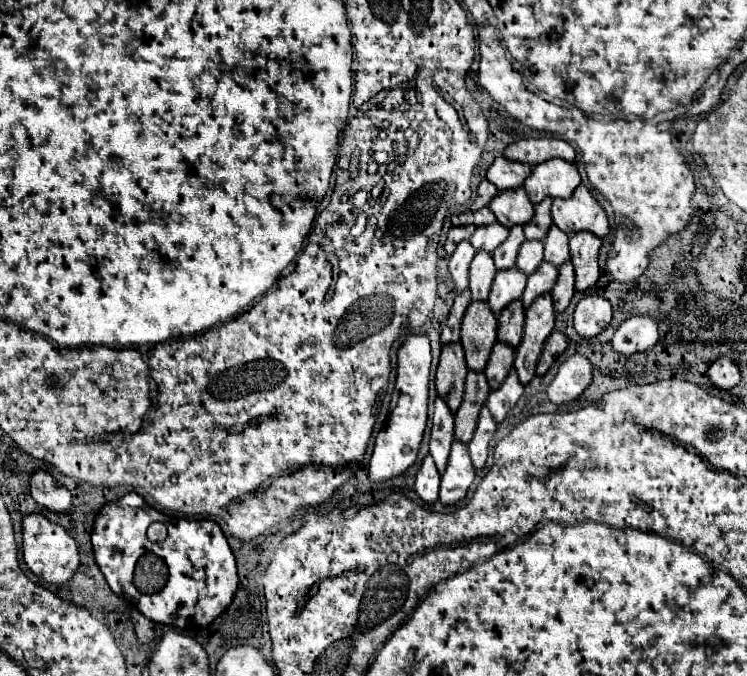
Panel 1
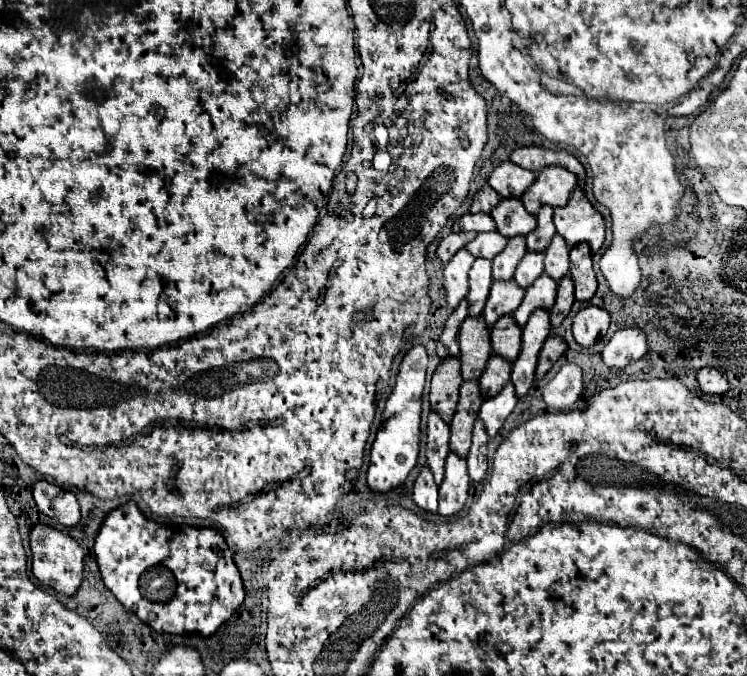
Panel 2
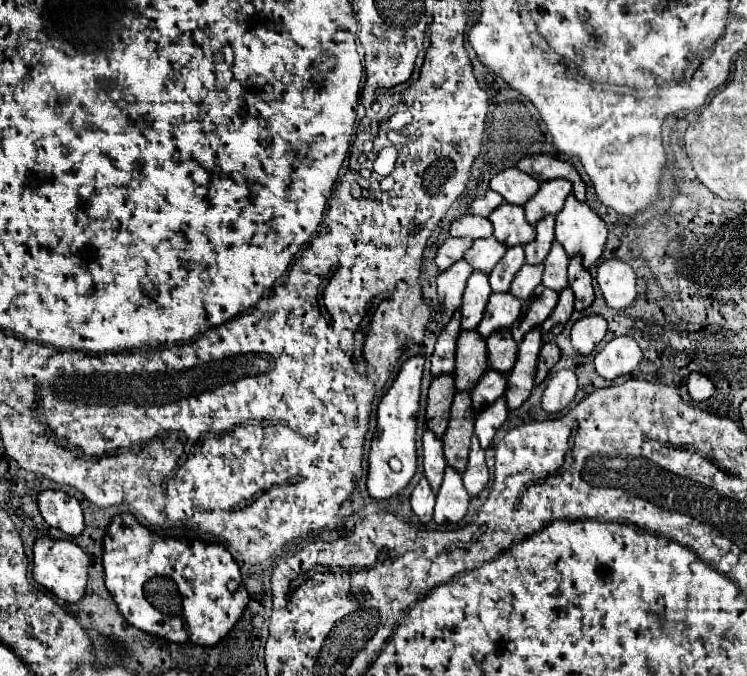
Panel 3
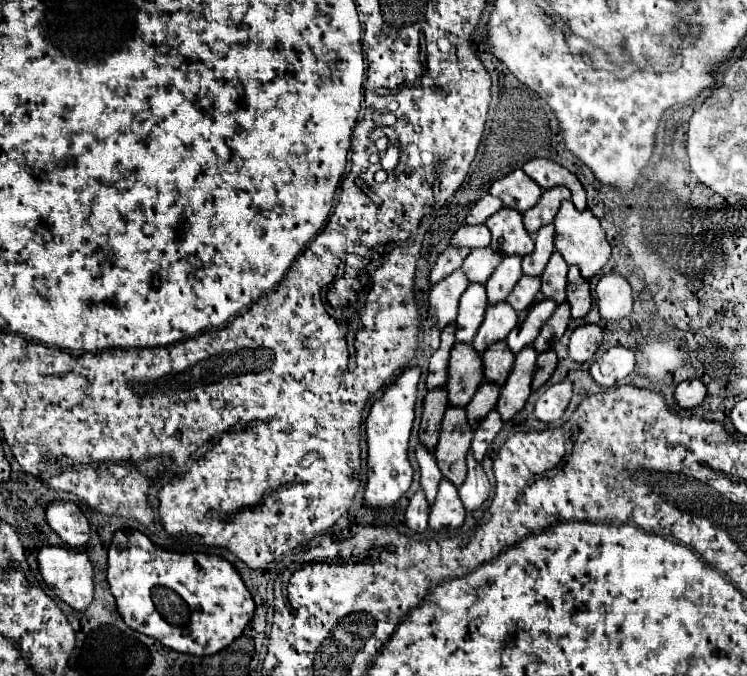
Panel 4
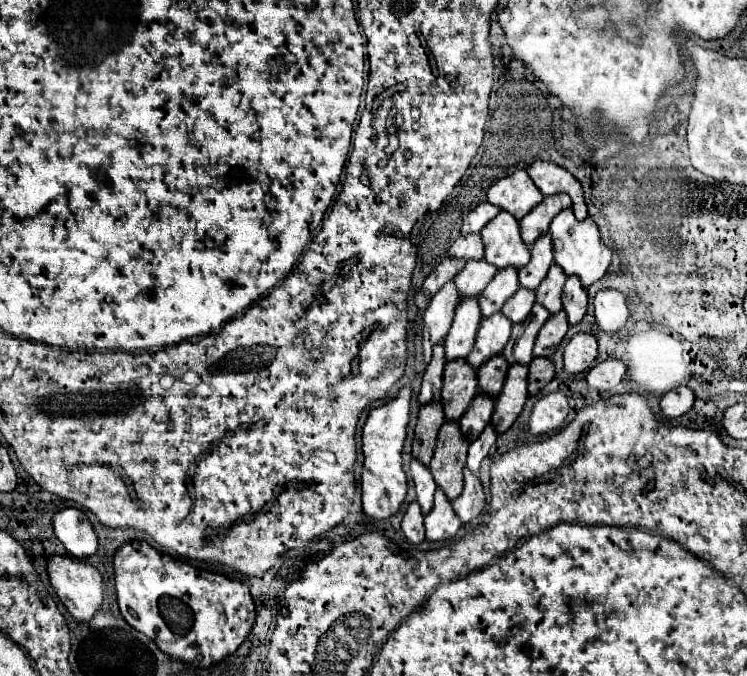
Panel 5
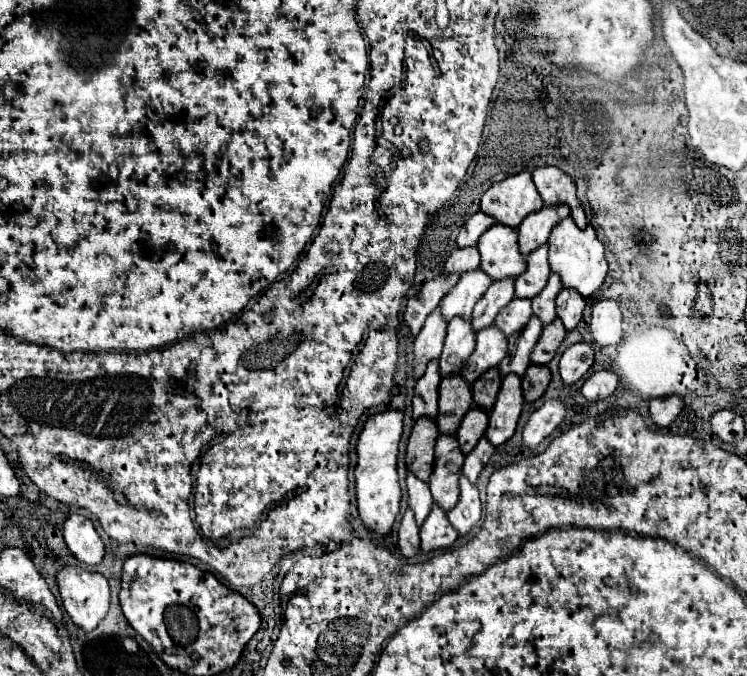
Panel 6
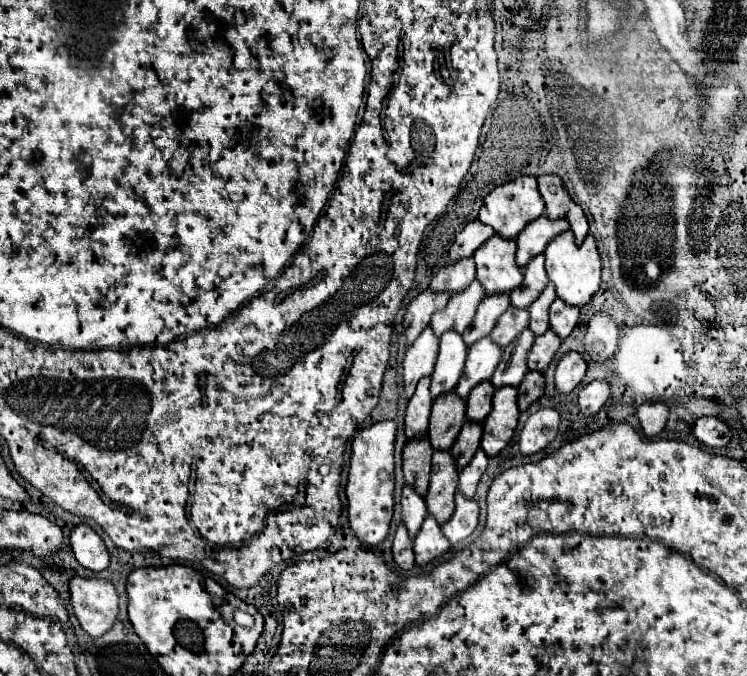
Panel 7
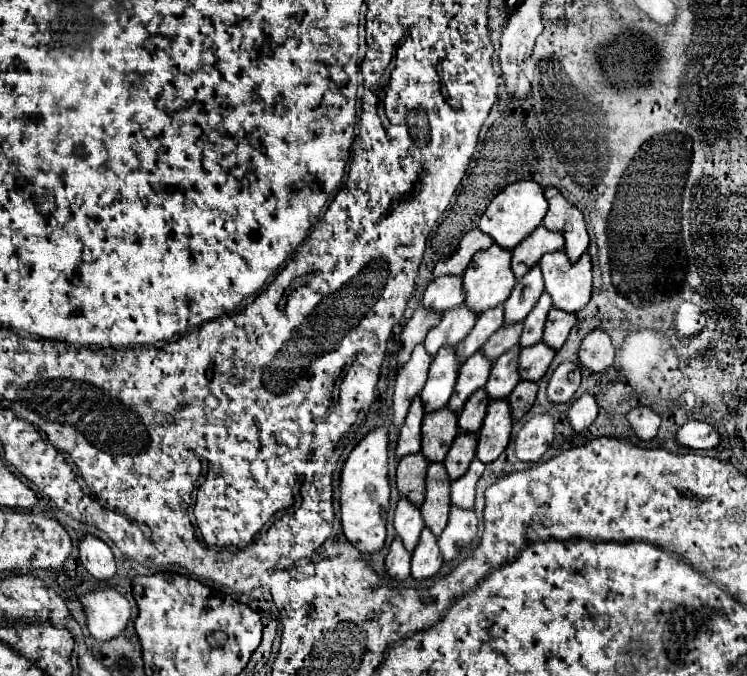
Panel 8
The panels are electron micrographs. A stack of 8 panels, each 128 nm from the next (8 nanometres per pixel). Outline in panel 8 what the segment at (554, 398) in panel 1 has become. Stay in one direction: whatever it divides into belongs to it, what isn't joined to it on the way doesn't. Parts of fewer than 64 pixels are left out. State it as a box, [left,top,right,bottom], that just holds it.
[516,414,554,462]

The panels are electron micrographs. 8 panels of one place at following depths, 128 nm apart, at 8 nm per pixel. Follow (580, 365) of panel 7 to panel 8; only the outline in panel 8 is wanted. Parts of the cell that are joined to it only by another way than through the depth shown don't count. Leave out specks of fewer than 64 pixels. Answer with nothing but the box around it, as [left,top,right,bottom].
[546,362,580,404]

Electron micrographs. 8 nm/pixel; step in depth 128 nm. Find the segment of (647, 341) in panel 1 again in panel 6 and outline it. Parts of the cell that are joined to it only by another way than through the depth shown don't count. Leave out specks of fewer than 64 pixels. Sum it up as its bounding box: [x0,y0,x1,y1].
[582,370,618,402]

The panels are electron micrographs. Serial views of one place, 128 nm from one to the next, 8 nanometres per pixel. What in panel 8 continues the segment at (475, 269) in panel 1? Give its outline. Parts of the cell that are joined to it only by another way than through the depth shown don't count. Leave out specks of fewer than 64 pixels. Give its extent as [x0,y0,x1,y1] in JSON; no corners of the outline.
[420,348,458,414]

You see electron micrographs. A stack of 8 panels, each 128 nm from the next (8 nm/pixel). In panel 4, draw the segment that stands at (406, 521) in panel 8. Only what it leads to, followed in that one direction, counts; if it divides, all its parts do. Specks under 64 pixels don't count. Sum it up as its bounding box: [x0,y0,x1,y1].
[416,446,442,504]

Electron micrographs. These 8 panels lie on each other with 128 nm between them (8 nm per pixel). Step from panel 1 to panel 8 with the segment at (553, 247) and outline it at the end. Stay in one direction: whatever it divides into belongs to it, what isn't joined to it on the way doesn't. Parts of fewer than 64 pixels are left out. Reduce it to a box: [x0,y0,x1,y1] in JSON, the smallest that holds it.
[520,292,552,348]

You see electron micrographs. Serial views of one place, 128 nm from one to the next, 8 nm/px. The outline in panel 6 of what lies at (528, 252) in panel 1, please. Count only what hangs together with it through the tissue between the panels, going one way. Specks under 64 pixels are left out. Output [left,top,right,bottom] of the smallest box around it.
[494,298,532,336]

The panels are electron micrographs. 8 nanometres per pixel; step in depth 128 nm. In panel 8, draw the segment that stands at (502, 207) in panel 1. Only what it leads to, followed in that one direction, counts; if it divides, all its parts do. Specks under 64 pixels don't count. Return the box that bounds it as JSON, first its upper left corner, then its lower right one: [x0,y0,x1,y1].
[464,244,516,314]

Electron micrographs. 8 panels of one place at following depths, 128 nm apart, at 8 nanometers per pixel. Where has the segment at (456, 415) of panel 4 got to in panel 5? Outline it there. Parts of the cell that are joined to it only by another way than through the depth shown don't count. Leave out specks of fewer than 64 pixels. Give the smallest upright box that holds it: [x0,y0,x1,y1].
[430,424,468,500]

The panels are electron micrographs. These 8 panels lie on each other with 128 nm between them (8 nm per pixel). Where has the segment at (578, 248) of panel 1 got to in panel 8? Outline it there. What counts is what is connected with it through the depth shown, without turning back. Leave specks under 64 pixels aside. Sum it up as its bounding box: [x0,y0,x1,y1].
[542,308,576,350]

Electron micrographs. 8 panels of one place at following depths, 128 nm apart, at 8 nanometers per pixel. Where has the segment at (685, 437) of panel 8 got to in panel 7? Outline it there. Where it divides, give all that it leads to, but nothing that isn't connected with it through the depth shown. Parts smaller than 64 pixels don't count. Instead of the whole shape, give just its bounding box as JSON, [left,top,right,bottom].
[692,416,730,448]

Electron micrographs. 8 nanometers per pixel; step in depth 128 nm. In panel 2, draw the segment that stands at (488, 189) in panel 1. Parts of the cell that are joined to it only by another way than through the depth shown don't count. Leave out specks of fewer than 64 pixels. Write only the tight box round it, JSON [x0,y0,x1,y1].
[470,186,500,214]

